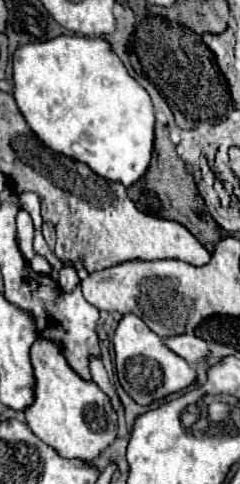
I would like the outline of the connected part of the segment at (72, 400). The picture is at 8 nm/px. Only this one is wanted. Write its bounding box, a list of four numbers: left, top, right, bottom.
[25,338,117,462]

